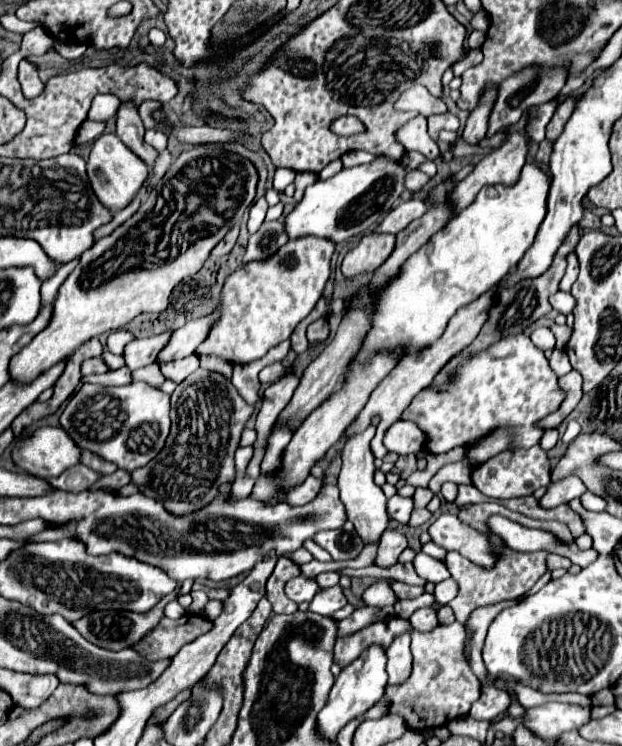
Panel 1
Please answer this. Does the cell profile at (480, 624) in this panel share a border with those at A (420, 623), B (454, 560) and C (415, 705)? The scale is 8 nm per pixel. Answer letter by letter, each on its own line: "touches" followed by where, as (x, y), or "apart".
A: apart
B: touches (488, 606)
C: touches (474, 674)

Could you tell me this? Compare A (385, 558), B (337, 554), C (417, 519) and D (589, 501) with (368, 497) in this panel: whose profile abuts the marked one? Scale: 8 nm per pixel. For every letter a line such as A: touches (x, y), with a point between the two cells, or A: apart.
A: touches (382, 532)
B: touches (356, 532)
C: apart
D: apart

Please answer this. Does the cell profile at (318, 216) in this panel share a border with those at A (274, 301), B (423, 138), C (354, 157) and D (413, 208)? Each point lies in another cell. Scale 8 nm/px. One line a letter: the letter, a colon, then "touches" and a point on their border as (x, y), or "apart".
A: touches (315, 236)
B: touches (417, 152)
C: touches (359, 164)
D: touches (387, 213)

